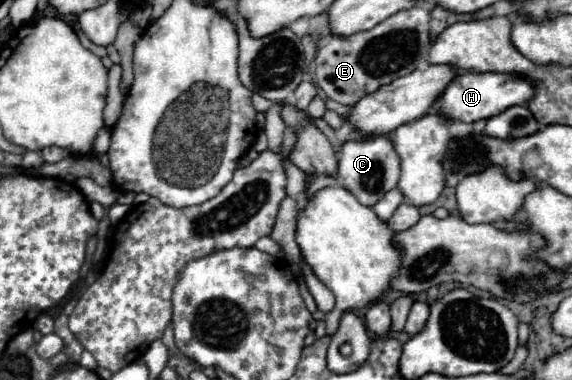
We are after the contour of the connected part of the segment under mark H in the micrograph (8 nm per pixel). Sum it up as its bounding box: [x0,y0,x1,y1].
[433,73,531,123]

